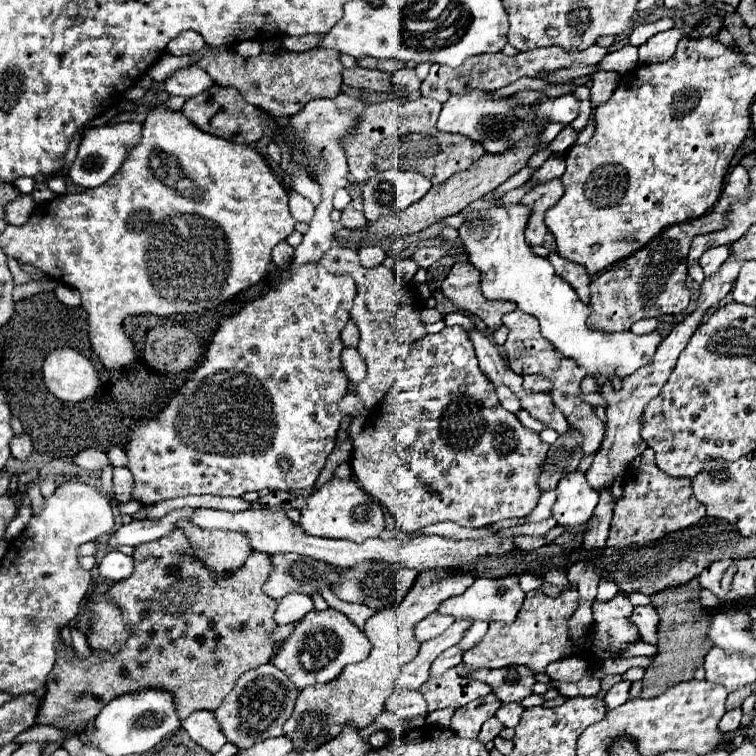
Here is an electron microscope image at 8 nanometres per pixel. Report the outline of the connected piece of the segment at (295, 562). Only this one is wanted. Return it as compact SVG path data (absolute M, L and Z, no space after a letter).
M270 555L272 571L264 583L264 593L272 599L282 599L288 593L314 593L322 583L338 583L340 575L328 563L318 563L302 555Z

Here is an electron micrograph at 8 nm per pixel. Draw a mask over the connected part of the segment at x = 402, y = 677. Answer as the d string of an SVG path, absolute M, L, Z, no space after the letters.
M456 619L452 623L452 627L448 627L448 631L444 631L444 635L438 635L436 639L430 639L428 643L422 643L418 655L400 671L400 675L396 677L394 689L396 691L408 691L408 689L420 689L426 681L428 681L428 671L432 661L448 647L458 645L460 639L464 637L464 633L470 629L472 623L468 623L466 619Z

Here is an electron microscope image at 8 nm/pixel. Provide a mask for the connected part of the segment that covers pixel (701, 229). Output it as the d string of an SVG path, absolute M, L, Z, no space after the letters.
M736 165L726 181L722 197L706 215L664 229L660 235L656 235L656 239L652 239L646 247L636 251L632 257L626 257L620 263L614 263L604 273L596 275L590 283L592 315L588 319L588 325L598 327L598 331L604 331L604 335L610 335L610 333L628 331L640 319L682 313L690 303L690 291L686 289L686 277L688 277L686 257L688 257L690 241L700 233L712 233L724 229L730 203L742 199L748 193L746 189L748 189L748 173L742 165Z

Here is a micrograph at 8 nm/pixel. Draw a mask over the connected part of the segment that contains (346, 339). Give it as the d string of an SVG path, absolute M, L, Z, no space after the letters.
M350 321L350 323L344 327L344 331L342 331L342 343L344 343L346 347L356 347L358 341L360 341L360 331L356 329L356 323Z

